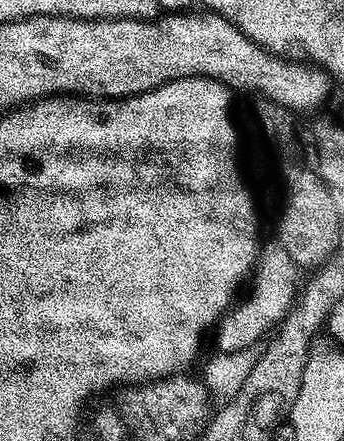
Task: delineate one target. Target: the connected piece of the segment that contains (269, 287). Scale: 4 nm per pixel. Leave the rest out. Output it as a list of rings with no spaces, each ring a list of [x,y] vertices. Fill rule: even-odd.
[[[270,242],[266,248],[264,245],[260,249],[255,271],[251,276],[253,289],[250,290],[249,297],[246,300],[238,299],[215,325],[216,351],[243,350],[249,344],[258,343],[262,339],[261,335],[264,337],[266,334],[272,333],[284,320],[299,295],[297,275],[299,275],[297,263],[291,258],[291,254],[287,254],[287,250],[283,250],[281,244]]]

